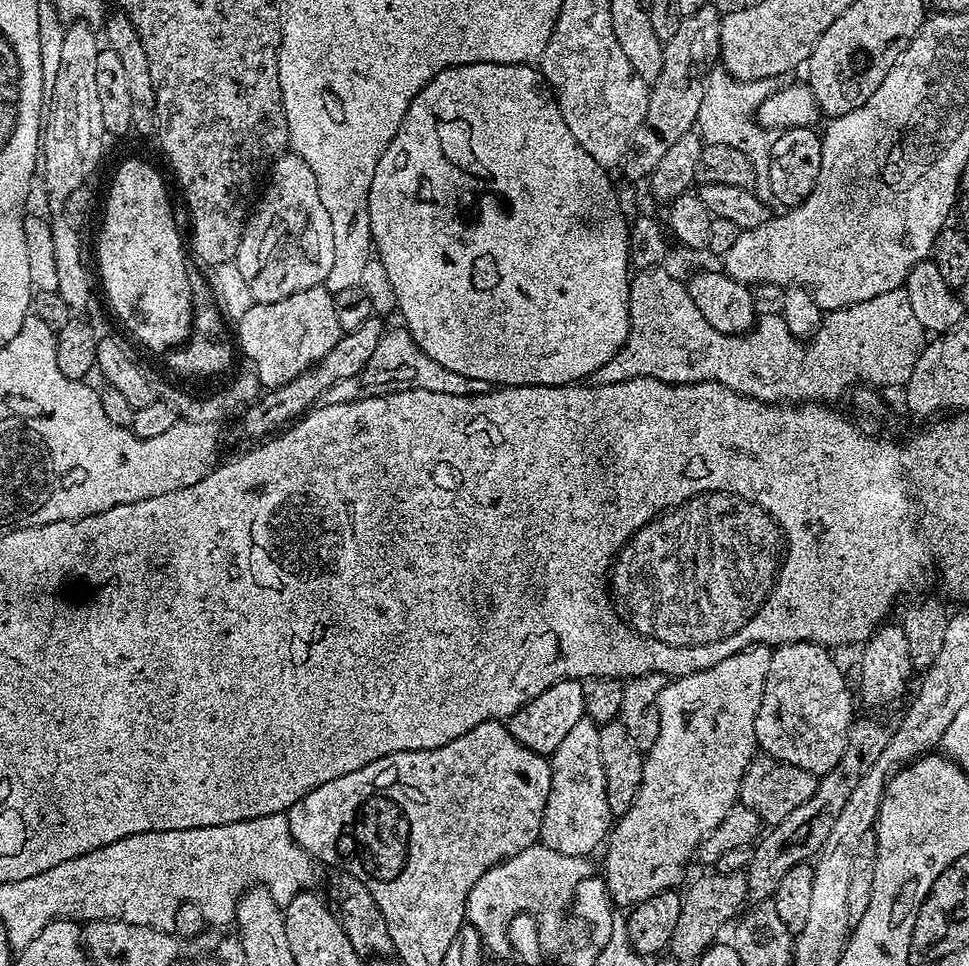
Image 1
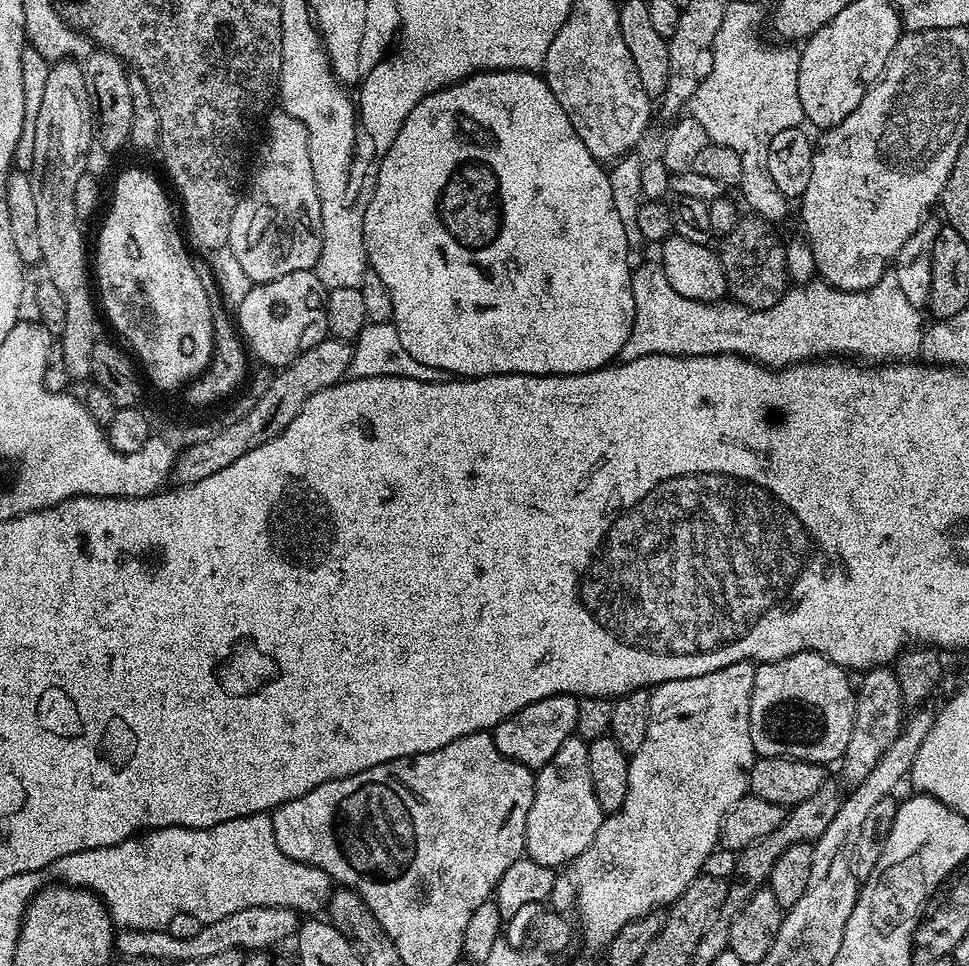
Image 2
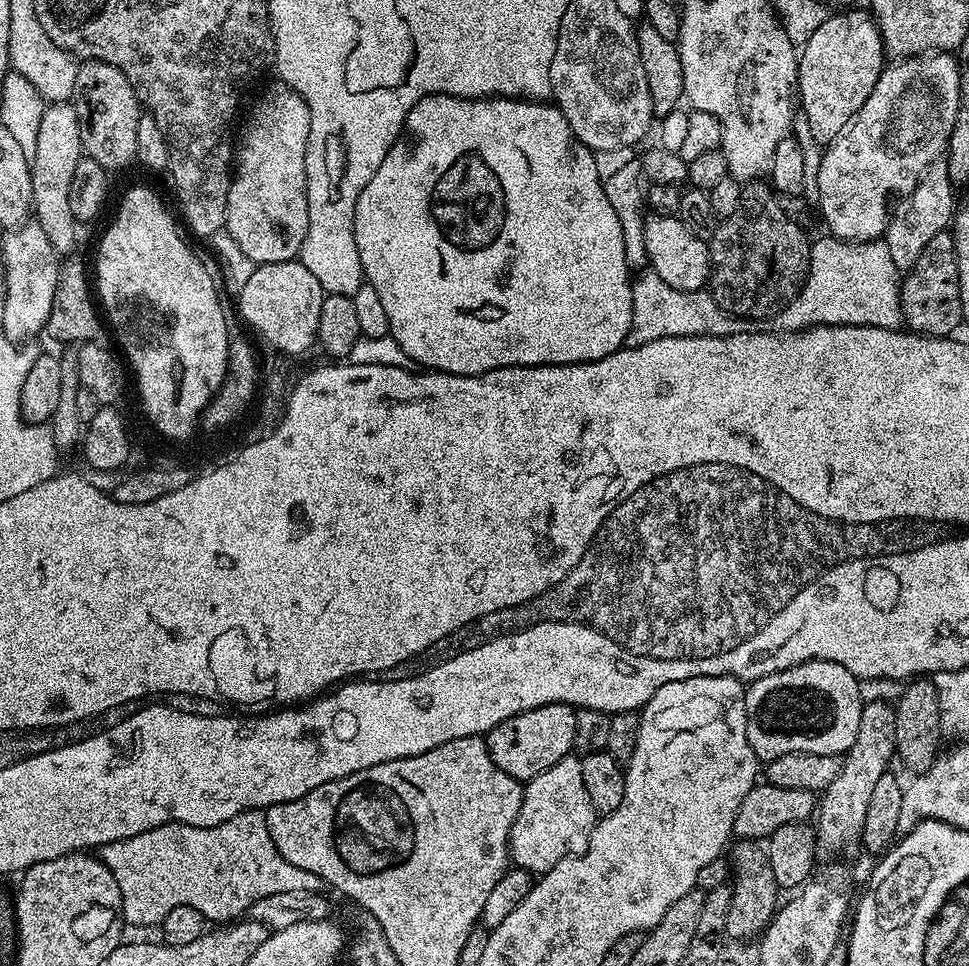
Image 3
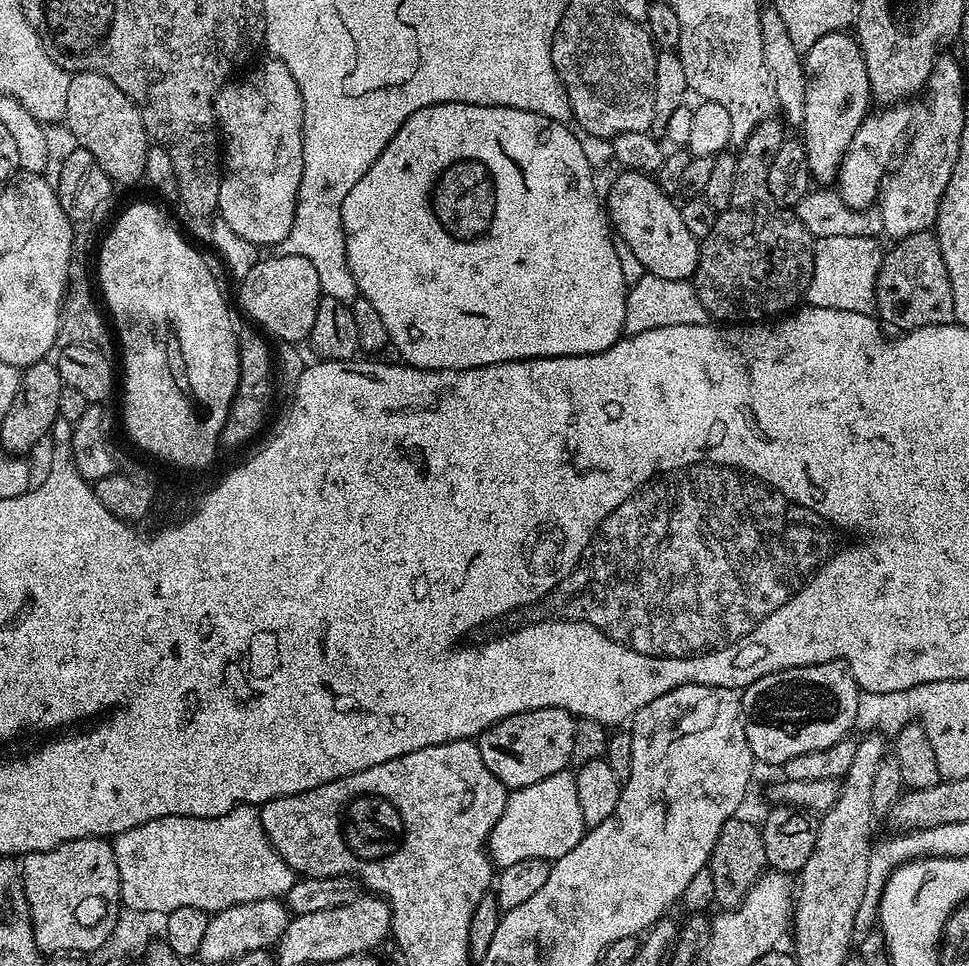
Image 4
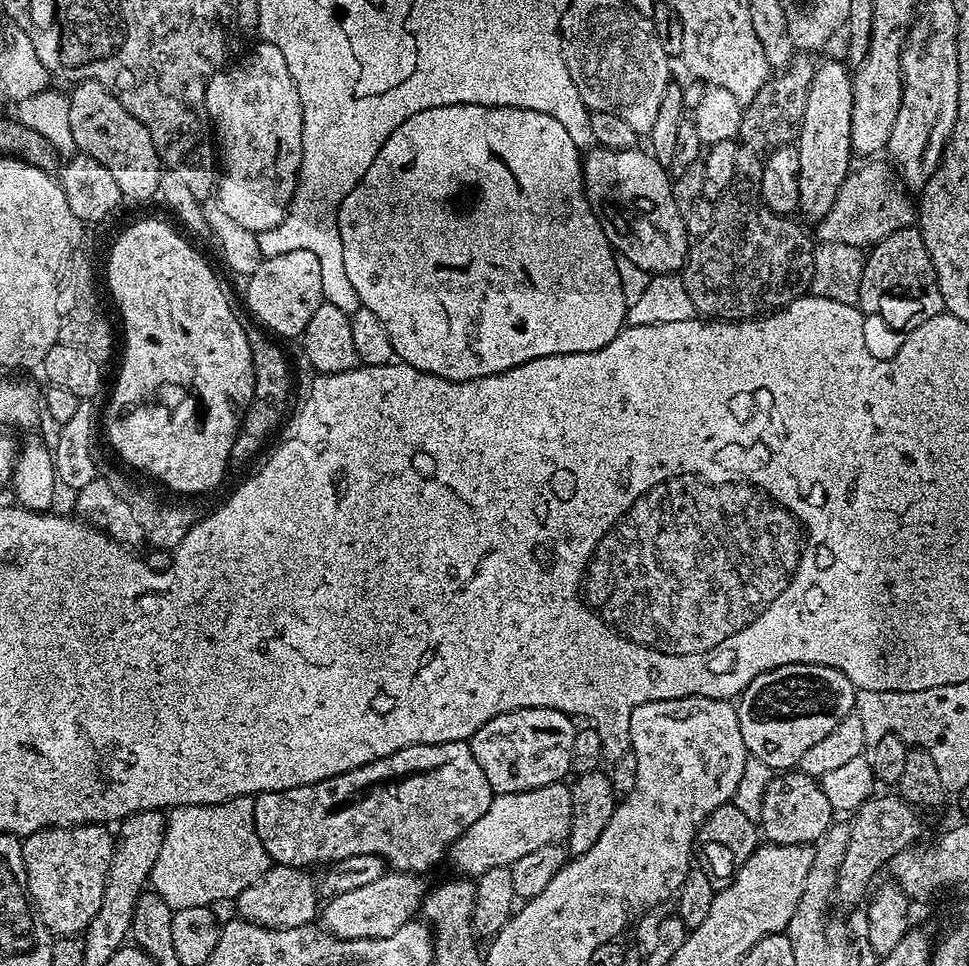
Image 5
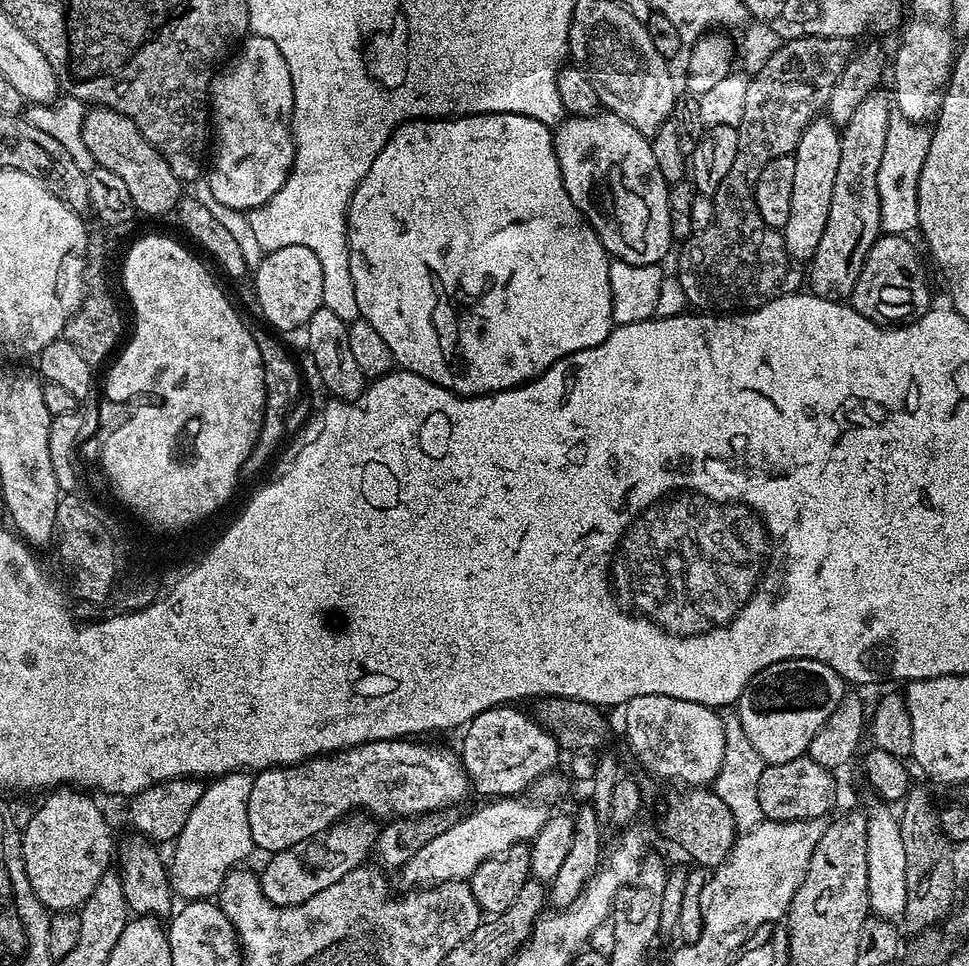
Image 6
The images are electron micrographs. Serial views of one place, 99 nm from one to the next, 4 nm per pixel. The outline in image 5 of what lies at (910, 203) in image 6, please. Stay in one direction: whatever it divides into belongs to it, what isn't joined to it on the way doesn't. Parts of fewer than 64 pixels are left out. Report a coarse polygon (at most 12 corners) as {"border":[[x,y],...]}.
{"border":[[876,162],[846,178],[817,241],[868,250],[913,223]]}

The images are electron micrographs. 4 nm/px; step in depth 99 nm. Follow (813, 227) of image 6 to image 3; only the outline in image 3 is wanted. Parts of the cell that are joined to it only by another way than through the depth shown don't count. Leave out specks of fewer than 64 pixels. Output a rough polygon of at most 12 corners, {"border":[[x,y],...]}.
{"border":[[867,11],[829,15],[798,56],[798,104],[826,146],[886,67]]}

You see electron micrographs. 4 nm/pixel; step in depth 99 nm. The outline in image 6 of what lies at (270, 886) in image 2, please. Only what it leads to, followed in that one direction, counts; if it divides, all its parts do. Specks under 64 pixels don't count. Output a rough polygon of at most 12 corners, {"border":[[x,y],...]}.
{"border":[[252,776],[205,787],[175,839],[172,891],[215,897],[254,852]]}

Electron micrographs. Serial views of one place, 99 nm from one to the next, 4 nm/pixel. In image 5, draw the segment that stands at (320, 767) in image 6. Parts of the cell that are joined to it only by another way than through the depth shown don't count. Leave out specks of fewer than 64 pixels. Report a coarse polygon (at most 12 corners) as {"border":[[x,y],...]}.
{"border":[[471,743],[254,799],[269,861],[423,873],[494,793]]}

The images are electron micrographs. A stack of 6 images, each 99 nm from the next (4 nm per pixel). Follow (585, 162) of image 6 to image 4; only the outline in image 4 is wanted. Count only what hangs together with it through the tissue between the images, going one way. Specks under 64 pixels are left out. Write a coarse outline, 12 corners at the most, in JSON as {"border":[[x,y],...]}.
{"border":[[647,172],[608,196],[615,235],[647,275],[695,277],[700,241]]}

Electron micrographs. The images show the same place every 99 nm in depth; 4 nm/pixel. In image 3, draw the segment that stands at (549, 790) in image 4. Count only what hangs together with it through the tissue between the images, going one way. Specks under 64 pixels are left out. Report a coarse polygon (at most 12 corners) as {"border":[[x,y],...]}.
{"border":[[569,754],[524,784],[517,868],[549,872],[588,848],[598,813]]}

